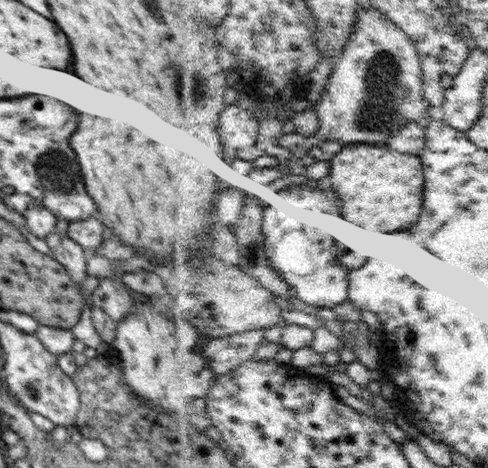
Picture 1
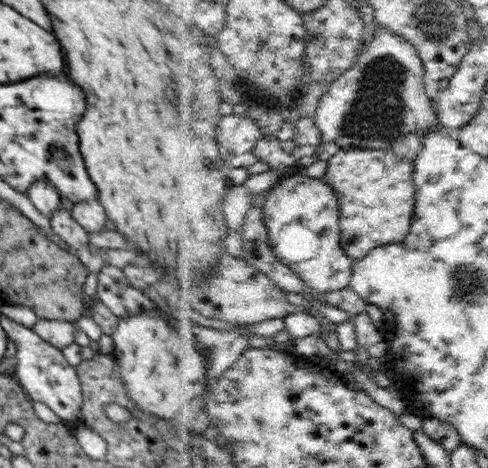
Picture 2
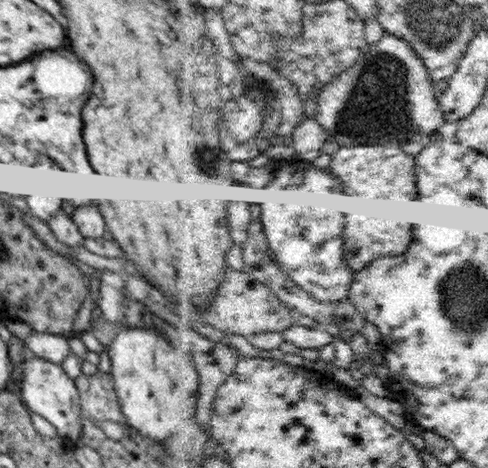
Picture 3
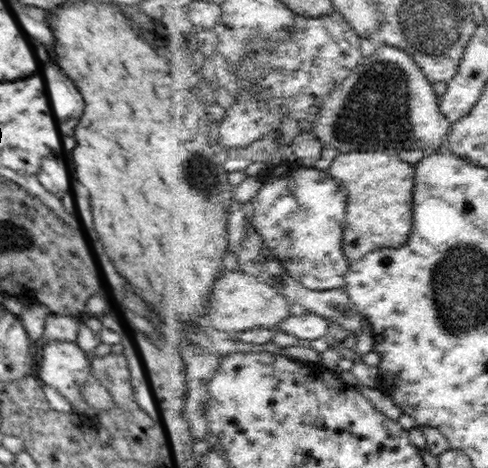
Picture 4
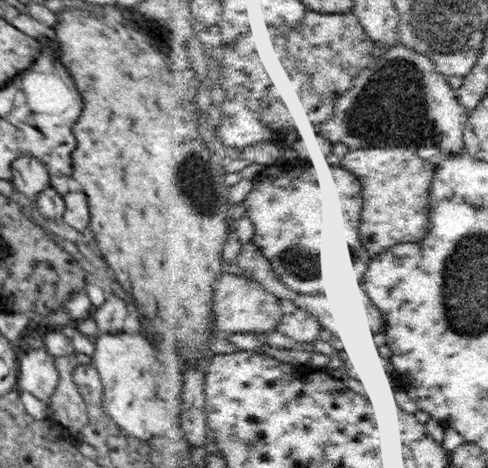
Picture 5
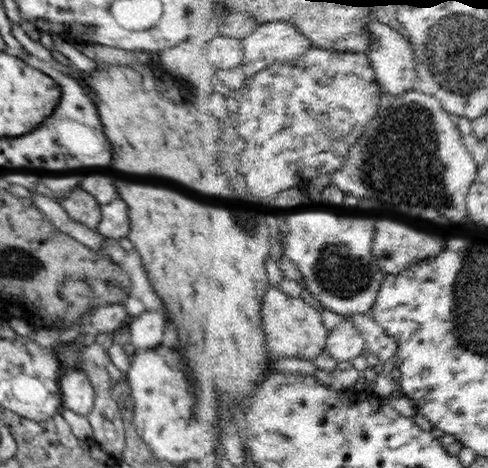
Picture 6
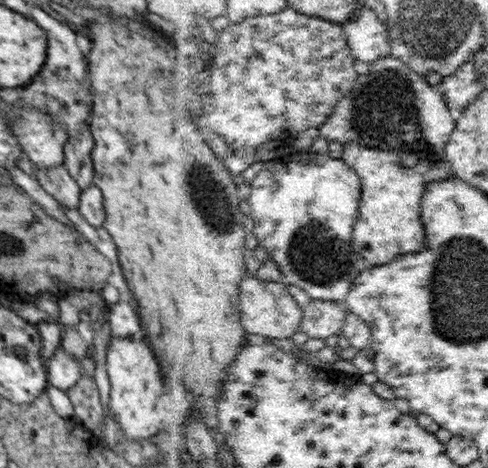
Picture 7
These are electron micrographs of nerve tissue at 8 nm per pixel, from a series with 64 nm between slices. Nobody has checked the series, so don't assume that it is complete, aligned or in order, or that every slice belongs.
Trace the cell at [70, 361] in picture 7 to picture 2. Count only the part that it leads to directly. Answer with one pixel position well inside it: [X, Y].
[42, 372]

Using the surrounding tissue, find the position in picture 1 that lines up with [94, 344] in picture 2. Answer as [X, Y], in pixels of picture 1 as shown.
[91, 351]

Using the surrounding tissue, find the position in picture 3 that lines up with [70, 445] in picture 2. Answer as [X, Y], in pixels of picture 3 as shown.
[68, 463]

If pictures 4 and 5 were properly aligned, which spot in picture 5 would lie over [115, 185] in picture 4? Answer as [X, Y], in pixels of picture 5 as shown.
[110, 186]

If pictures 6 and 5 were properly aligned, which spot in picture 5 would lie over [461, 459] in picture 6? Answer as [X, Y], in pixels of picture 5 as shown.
[446, 442]

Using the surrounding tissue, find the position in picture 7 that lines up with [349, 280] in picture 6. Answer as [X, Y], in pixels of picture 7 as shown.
[326, 265]

